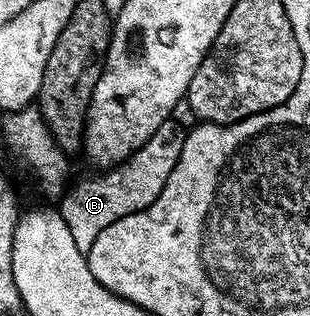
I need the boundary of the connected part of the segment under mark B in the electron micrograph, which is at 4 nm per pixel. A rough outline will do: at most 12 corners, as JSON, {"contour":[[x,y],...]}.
{"contour":[[168,119],[59,204],[78,251],[158,199],[186,134]]}

